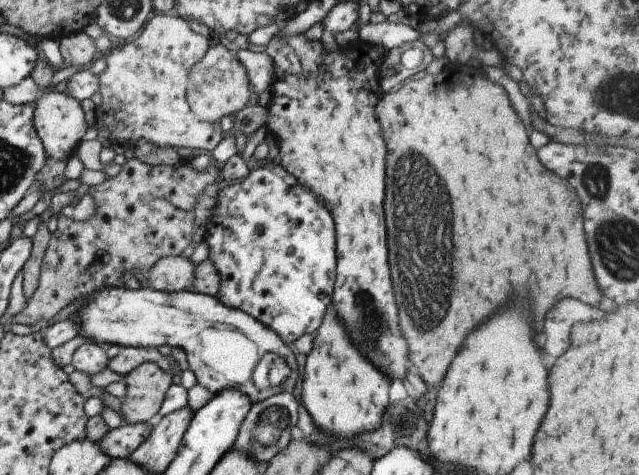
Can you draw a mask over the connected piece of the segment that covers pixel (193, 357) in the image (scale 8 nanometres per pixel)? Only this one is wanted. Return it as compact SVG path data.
M105 287L94 290L73 314L77 322L78 335L99 346L157 347L170 345L180 347L187 357L188 369L192 371L199 385L210 393L230 386L245 393L254 402L262 401L278 392L290 392L296 383L295 352L286 345L276 332L264 327L252 316L240 310L226 307L214 296L193 291L161 292L152 288Z

